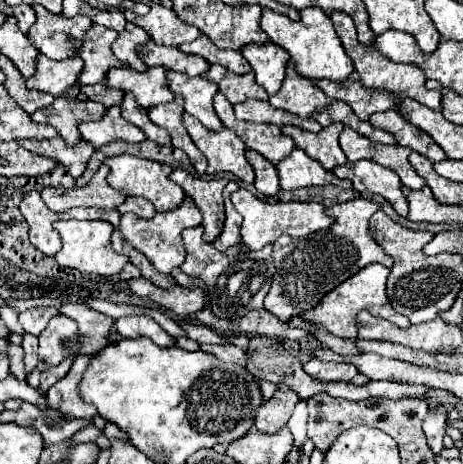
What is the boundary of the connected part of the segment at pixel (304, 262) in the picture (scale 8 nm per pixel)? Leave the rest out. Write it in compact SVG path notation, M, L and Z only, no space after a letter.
M352 199L328 207L328 213L334 217L334 223L328 231L324 229L302 239L282 235L274 243L272 251L276 275L264 299L264 309L276 315L282 323L288 323L292 317L300 317L312 307L316 307L326 293L330 293L338 283L346 281L350 275L358 273L362 267L370 263L392 267L390 255L386 255L386 251L378 243L374 243L368 233L368 221L378 209L380 205L374 201Z

